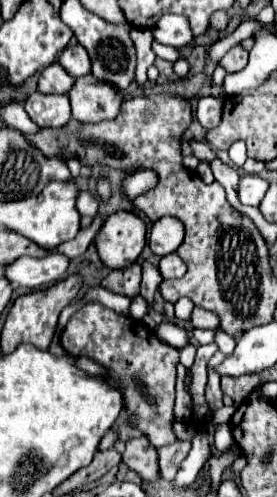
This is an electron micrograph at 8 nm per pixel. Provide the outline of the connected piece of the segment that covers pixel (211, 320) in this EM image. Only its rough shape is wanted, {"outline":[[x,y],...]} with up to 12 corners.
{"outline":[[194,307],[190,321],[194,327],[216,329],[216,313]]}

